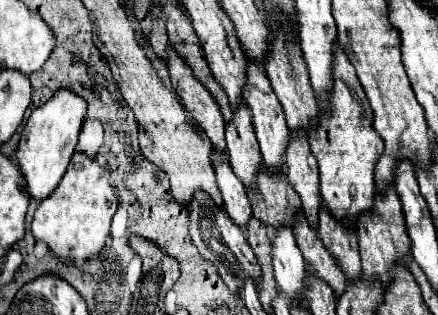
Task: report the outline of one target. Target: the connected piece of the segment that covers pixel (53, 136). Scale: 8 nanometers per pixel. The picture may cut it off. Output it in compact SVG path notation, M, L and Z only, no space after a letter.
M60 88L60 92L56 92L48 102L32 110L30 118L26 120L18 144L18 164L26 180L26 190L32 198L44 200L62 180L78 144L78 134L86 118L86 106L86 100L76 96L76 92Z

